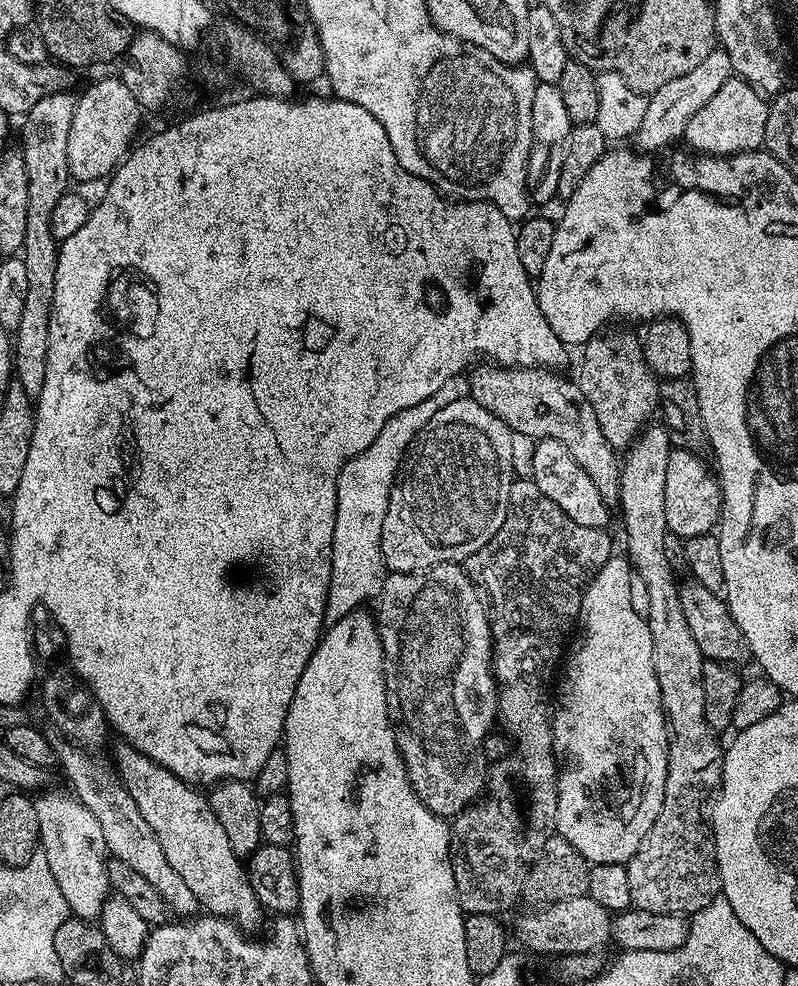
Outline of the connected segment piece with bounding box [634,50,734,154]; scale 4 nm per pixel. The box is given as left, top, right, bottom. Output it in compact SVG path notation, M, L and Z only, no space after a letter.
M713 50L694 70L682 74L682 78L674 78L662 86L662 90L648 96L646 114L642 118L642 126L638 126L634 137L635 147L644 154L656 154L667 149L675 140L679 141L684 135L686 126L710 98L723 86L726 81L733 79L732 63L723 50Z

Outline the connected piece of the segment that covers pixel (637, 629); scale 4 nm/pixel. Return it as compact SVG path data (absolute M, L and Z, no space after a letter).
M613 554L606 562L606 566L602 566L602 570L598 570L596 577L589 582L587 590L584 591L578 617L580 637L577 638L572 653L570 653L570 648L566 659L563 661L562 672L564 668L564 677L560 680L560 697L557 700L555 697L554 711L550 716L552 746L555 755L558 757L558 779L556 782L558 806L556 807L555 831L562 838L566 838L566 842L570 842L570 846L574 846L574 850L578 850L578 854L582 854L582 858L586 858L589 865L627 865L628 861L634 858L634 854L638 854L638 846L642 846L646 834L650 834L650 826L654 826L654 822L662 810L664 791L666 790L668 727L664 721L664 707L658 690L658 674L654 674L654 642L650 638L648 622L645 617L638 614L638 610L634 610L634 606L630 606L630 582L632 579L634 579L634 569L627 555Z

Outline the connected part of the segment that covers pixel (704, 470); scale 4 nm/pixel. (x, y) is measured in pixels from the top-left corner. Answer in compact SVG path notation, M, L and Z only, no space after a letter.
M673 448L670 462L666 465L666 526L669 532L680 535L684 541L712 532L720 523L720 481L717 473L704 463L692 452Z

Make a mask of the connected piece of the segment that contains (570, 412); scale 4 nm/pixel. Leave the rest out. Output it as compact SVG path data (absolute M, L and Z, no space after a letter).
M484 362L479 366L473 367L470 372L470 396L490 414L502 418L510 431L521 432L522 434L532 436L533 440L553 440L562 442L570 454L574 454L574 462L590 474L590 482L602 494L602 498L612 506L620 498L620 465L617 449L606 442L602 435L602 426L598 426L598 418L594 415L594 409L591 408L590 402L586 402L586 394L582 394L579 383L575 379L567 380L566 377L560 376L559 371L551 368L506 368L495 362Z

